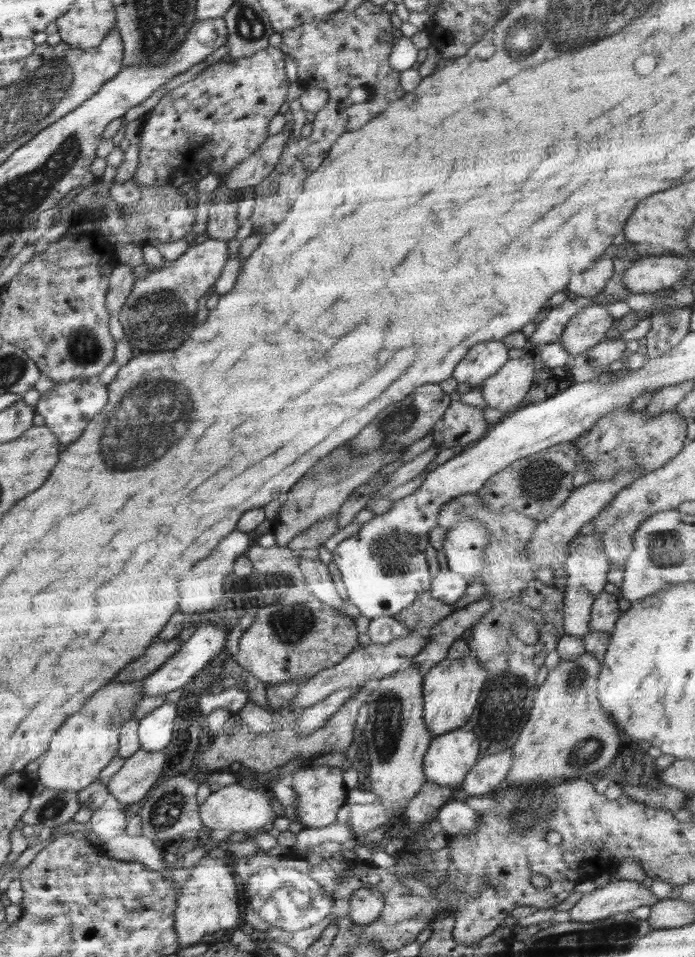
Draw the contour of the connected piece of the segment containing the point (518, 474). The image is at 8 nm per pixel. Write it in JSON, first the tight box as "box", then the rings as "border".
{"box":[477,441,578,520],"border":[[[573,441],[555,444],[508,464],[507,468],[488,479],[477,495],[485,507],[493,512],[508,514],[515,510],[534,520],[546,520],[575,489],[573,477],[578,461],[578,451]]]}

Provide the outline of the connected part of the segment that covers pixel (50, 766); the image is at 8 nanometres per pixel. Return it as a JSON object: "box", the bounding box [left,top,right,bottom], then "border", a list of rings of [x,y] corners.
{"box":[37,682,144,793],"border":[[[138,682],[108,684],[108,688],[96,692],[96,696],[92,696],[92,700],[88,700],[84,708],[56,732],[56,738],[52,738],[46,754],[41,756],[37,773],[39,782],[46,789],[77,793],[98,780],[100,771],[118,752],[122,725],[135,716],[135,708],[144,697],[139,686]]]}

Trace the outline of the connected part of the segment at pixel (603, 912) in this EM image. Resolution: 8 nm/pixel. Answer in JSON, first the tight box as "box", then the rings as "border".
{"box":[569,880,660,922],"border":[[[620,880],[583,895],[569,910],[570,921],[592,922],[619,912],[632,912],[639,906],[652,906],[660,899],[642,883]]]}

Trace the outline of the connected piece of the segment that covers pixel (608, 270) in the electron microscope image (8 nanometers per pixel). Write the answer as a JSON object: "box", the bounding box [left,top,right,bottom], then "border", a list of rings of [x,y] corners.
{"box":[567,259,614,298],"border":[[[612,259],[598,260],[590,270],[572,276],[567,288],[577,296],[592,298],[602,292],[614,273]]]}

